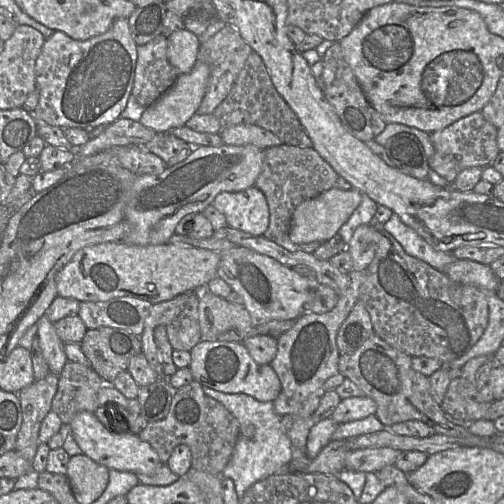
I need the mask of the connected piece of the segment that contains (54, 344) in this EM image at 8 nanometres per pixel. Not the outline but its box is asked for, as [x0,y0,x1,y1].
[36,315,68,375]

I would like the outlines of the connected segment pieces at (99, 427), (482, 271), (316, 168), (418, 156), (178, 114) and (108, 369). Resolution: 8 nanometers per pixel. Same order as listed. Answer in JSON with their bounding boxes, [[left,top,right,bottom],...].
[[68,411,161,474],[443,259,501,291],[254,143,353,254],[384,132,428,179],[139,61,209,134],[80,327,142,384]]

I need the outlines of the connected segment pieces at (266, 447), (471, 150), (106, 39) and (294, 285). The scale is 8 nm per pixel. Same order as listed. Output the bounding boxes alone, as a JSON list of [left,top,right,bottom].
[[202,386,292,499],[431,111,500,169],[29,18,137,130],[217,246,320,322]]

